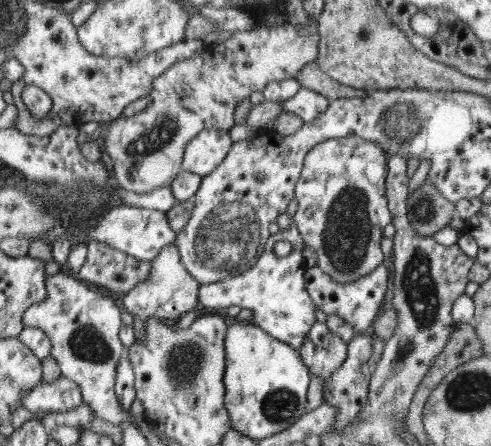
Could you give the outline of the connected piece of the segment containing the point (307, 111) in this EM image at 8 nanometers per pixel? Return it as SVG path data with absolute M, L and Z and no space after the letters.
M304 83L296 95L281 105L283 105L283 111L296 113L303 122L309 122L323 114L327 110L329 102L331 101L325 96L308 90Z

